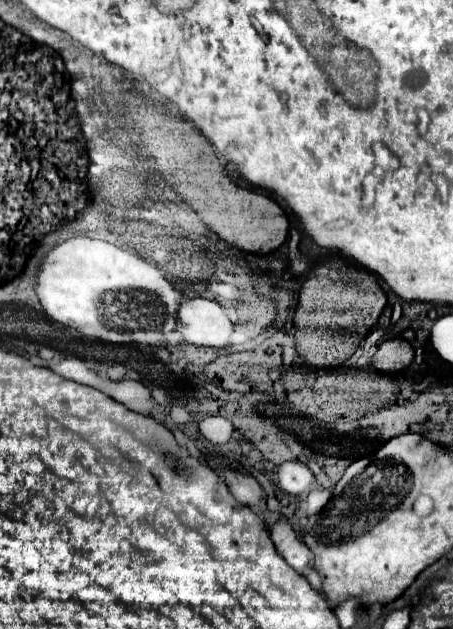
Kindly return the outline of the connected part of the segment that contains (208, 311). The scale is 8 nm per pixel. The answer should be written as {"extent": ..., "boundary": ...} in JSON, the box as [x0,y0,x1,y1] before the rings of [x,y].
{"extent":[177,298,235,348],"boundary":[[[183,298],[177,330],[185,336],[187,344],[225,348],[235,326],[221,304],[205,298]]]}

